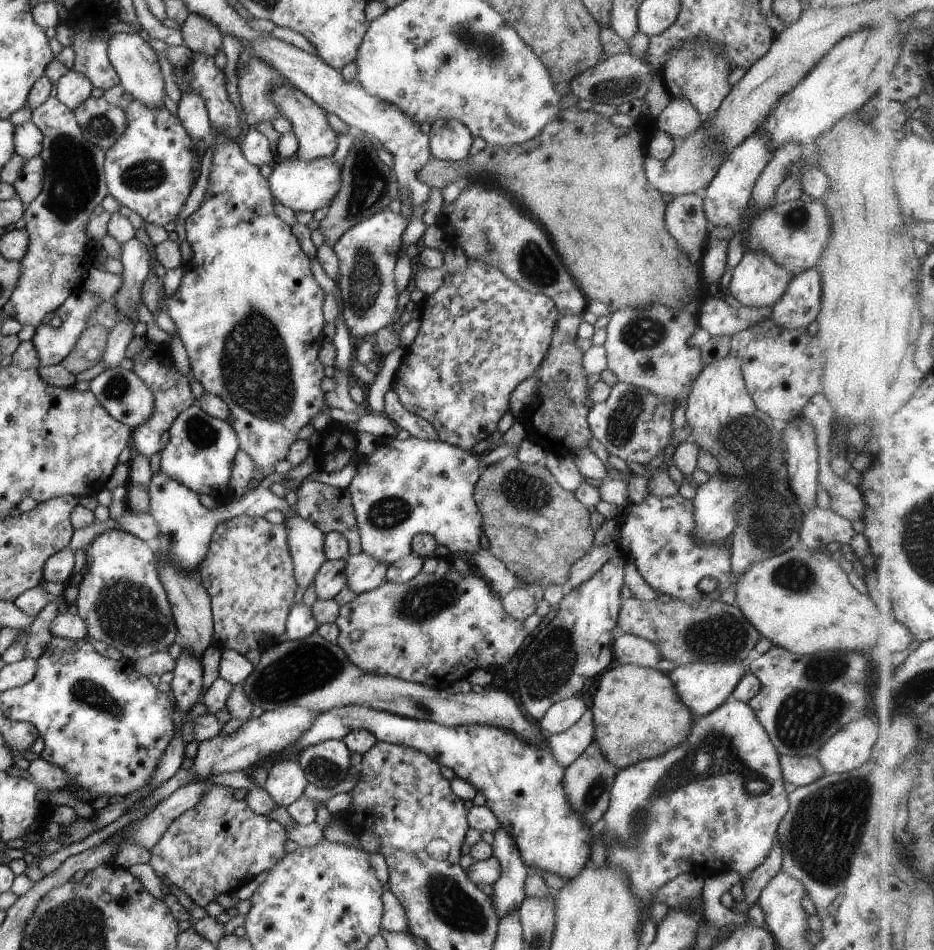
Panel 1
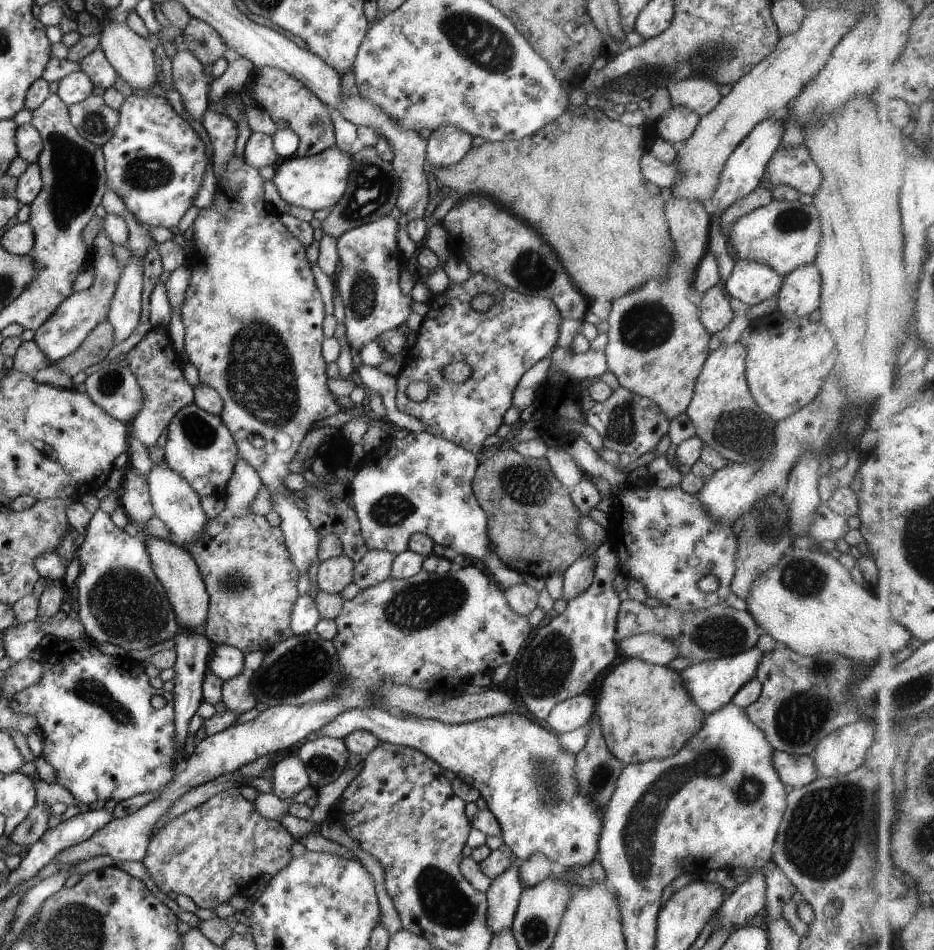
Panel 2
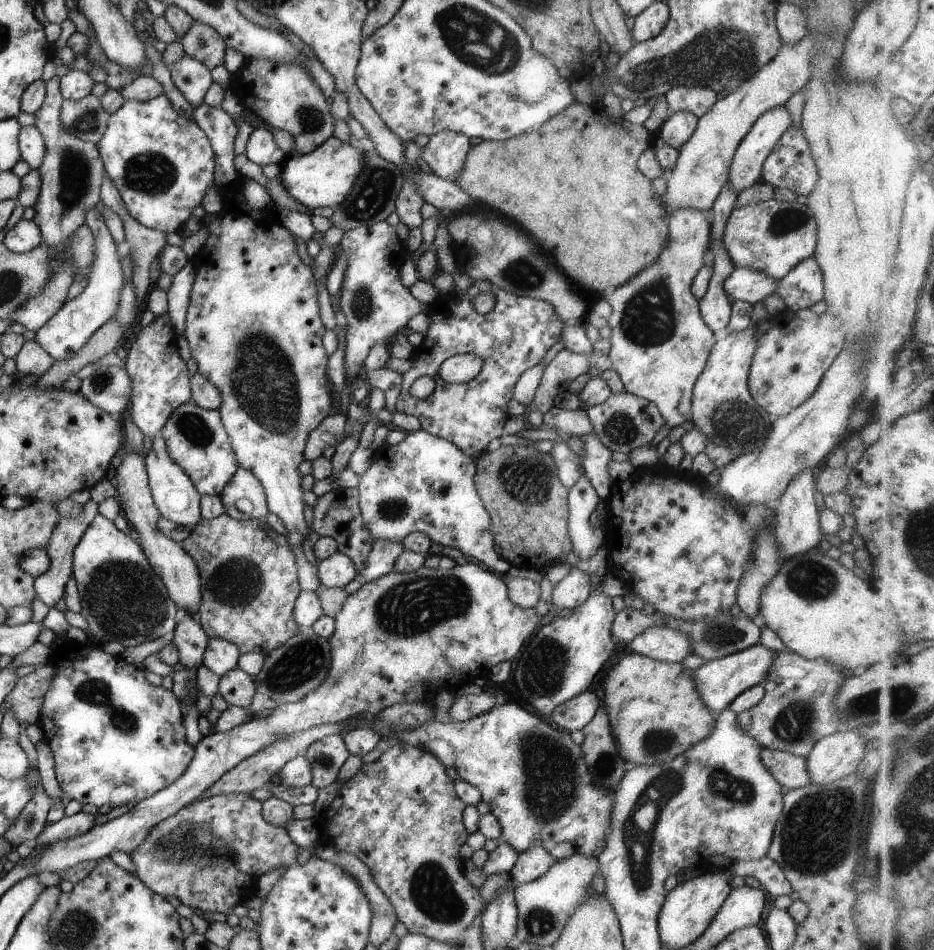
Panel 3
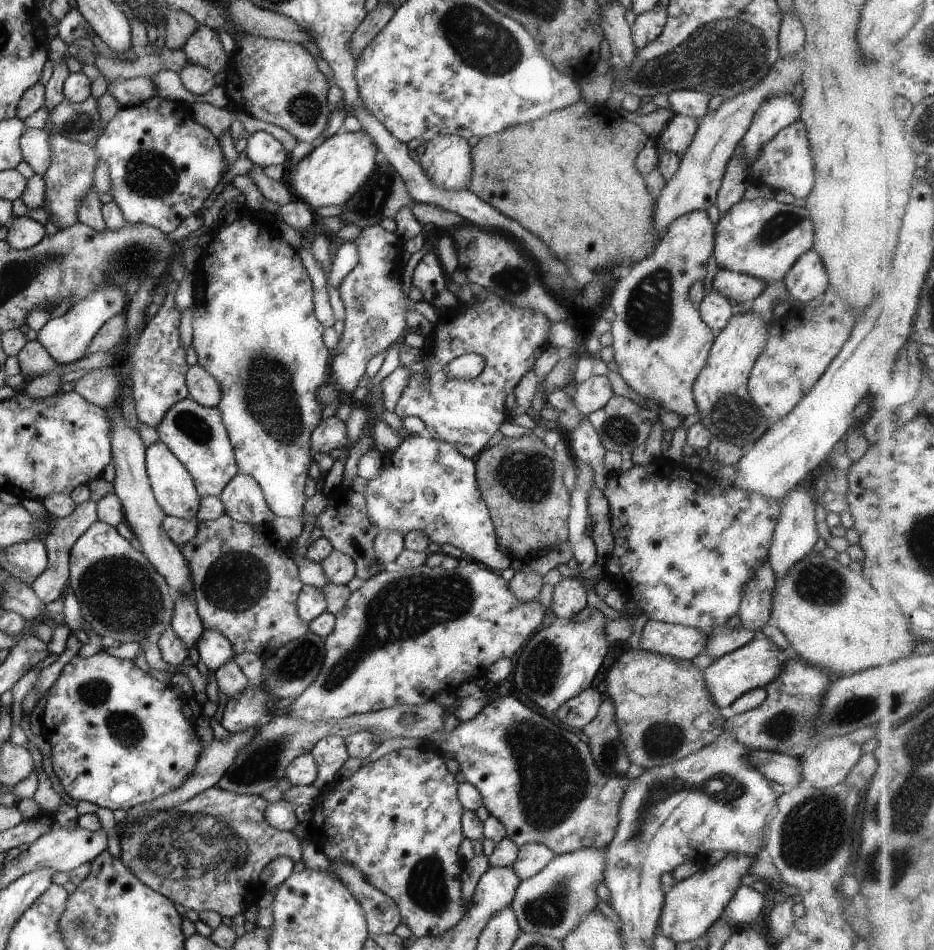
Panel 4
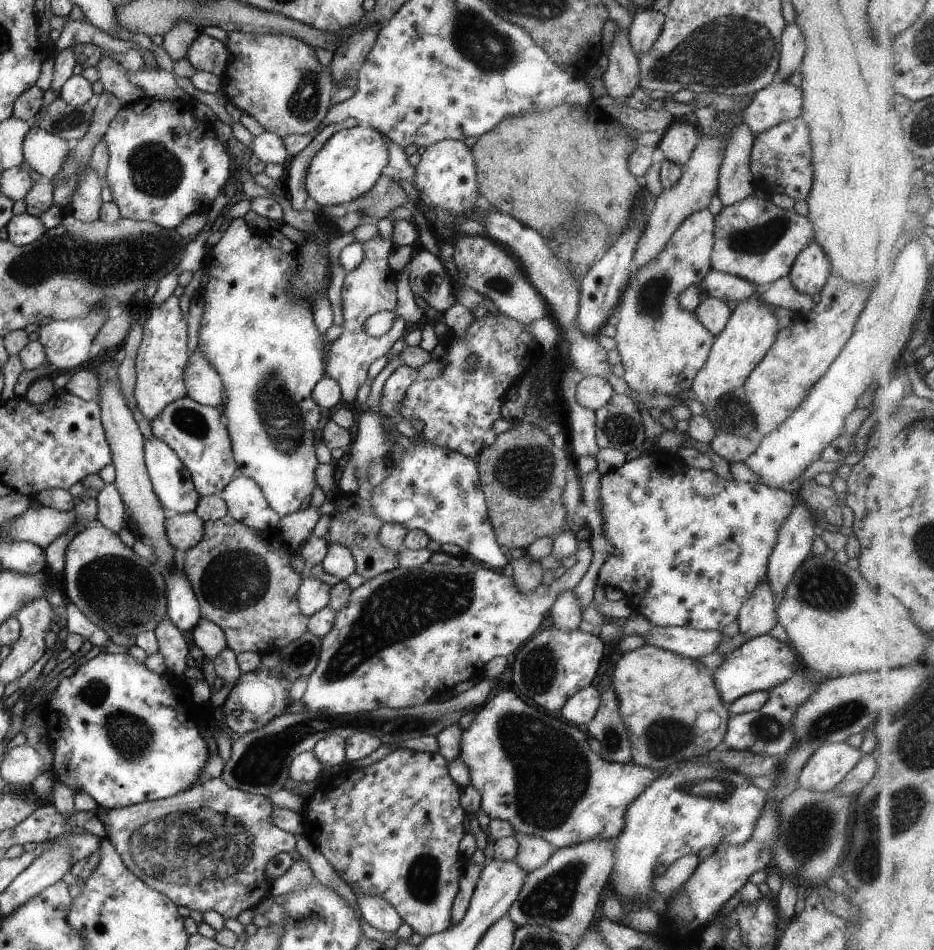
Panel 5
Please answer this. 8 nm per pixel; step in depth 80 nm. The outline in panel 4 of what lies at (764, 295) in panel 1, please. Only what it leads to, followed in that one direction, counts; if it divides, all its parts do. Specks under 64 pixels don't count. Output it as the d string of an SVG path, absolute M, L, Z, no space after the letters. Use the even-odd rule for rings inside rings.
M718 268L712 276L711 286L716 293L739 303L753 300L765 289L766 284L751 275Z

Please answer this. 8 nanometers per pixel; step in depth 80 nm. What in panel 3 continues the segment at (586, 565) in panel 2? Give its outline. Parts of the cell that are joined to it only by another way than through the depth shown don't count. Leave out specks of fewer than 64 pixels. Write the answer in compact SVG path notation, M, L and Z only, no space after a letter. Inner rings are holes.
M573 566L566 576L552 586L550 602L557 608L574 609L587 600L589 586L587 573Z

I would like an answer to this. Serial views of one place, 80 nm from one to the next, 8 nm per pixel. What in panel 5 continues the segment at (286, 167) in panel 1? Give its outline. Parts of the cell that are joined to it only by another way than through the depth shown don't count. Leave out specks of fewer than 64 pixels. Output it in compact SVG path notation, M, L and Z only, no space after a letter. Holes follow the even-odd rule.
M357 124L335 131L315 153L304 175L304 189L318 208L326 204L346 206L367 192L388 163L388 148L382 134L373 127Z

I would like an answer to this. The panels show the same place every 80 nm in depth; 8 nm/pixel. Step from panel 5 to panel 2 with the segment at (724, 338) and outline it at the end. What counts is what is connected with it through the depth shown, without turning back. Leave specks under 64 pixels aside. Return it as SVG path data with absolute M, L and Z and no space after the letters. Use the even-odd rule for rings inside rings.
M739 342L721 345L705 360L693 384L685 415L702 444L717 450L725 464L757 462L773 454L775 424L753 401L745 380L745 346Z

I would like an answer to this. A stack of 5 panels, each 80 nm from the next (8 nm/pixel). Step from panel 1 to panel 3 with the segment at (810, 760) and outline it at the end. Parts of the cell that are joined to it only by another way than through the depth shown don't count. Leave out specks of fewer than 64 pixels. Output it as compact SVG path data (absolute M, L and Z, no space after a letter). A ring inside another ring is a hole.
M762 747L760 759L780 786L794 789L805 786L810 782L806 760L803 757Z

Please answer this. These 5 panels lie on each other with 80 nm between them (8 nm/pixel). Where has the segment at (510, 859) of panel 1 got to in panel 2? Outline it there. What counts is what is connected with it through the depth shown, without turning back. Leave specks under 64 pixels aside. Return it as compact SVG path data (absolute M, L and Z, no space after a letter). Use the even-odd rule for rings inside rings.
M516 860L491 882L485 893L489 932L499 934L511 926L521 892L523 888L519 884L519 864Z

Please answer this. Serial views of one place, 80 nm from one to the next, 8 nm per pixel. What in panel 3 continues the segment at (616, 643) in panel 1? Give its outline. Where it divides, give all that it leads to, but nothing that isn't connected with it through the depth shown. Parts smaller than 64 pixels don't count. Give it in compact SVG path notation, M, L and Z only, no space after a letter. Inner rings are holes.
M667 625L648 626L628 643L631 653L658 661L680 662L692 652L690 638Z

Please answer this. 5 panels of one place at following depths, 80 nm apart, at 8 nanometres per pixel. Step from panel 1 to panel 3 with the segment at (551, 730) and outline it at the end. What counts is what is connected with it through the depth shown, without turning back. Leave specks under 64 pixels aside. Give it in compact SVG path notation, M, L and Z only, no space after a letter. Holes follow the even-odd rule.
M583 691L558 704L550 714L552 724L558 730L570 732L581 730L595 714L600 701L594 693Z

